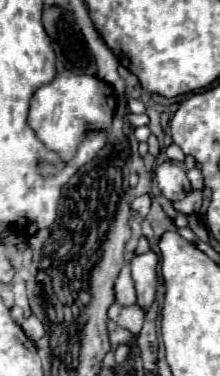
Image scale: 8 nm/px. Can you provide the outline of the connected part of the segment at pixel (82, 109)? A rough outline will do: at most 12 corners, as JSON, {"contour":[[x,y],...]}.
{"contour":[[62,71],[36,91],[28,123],[70,161],[118,103],[98,77]]}

